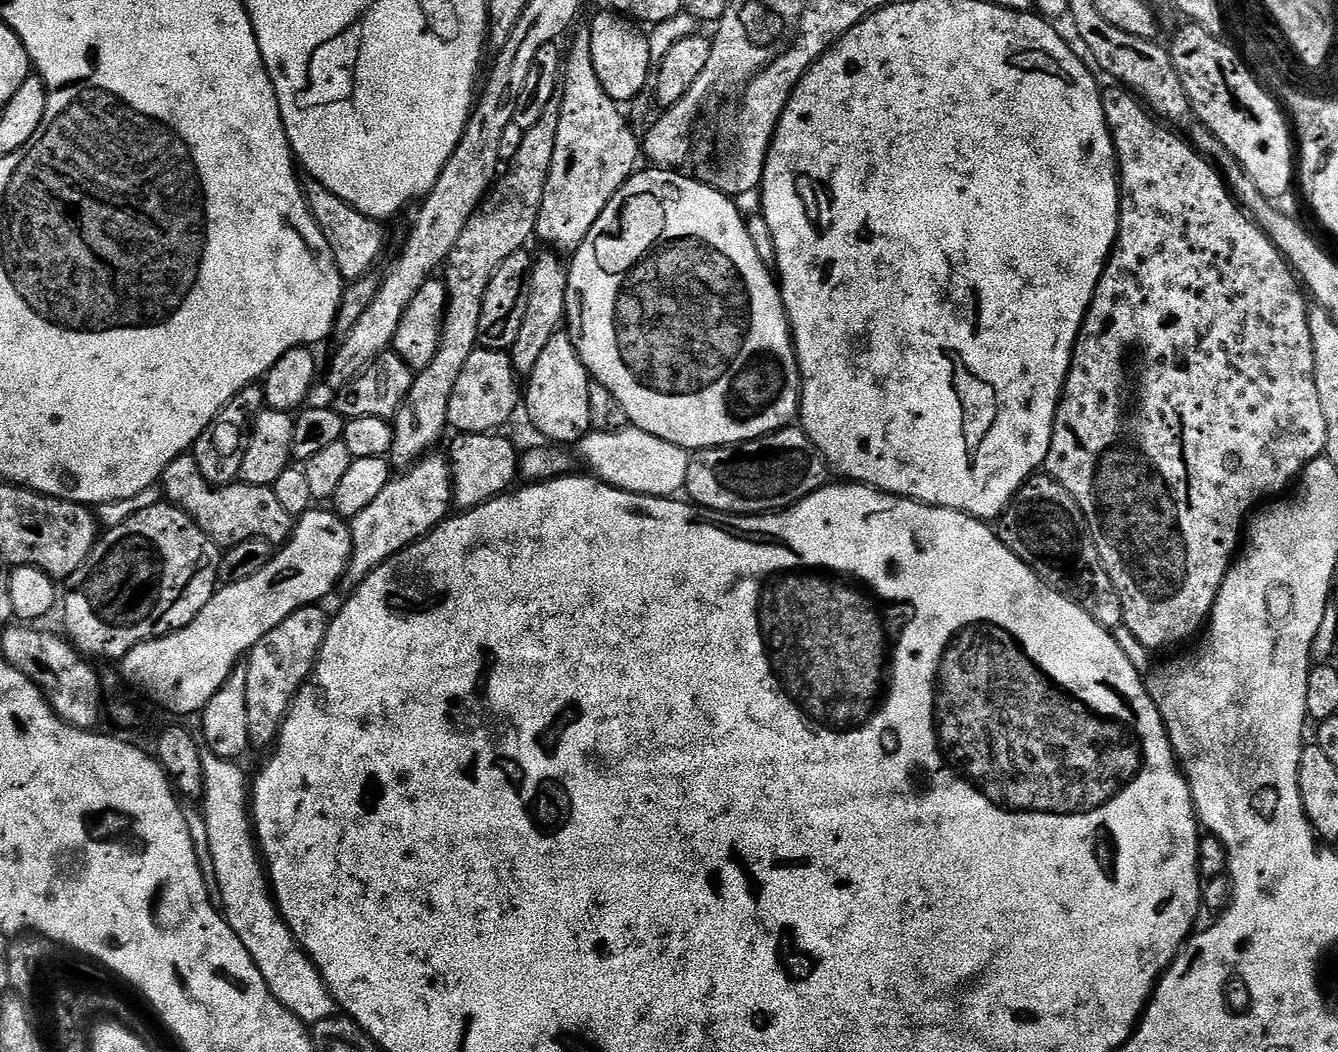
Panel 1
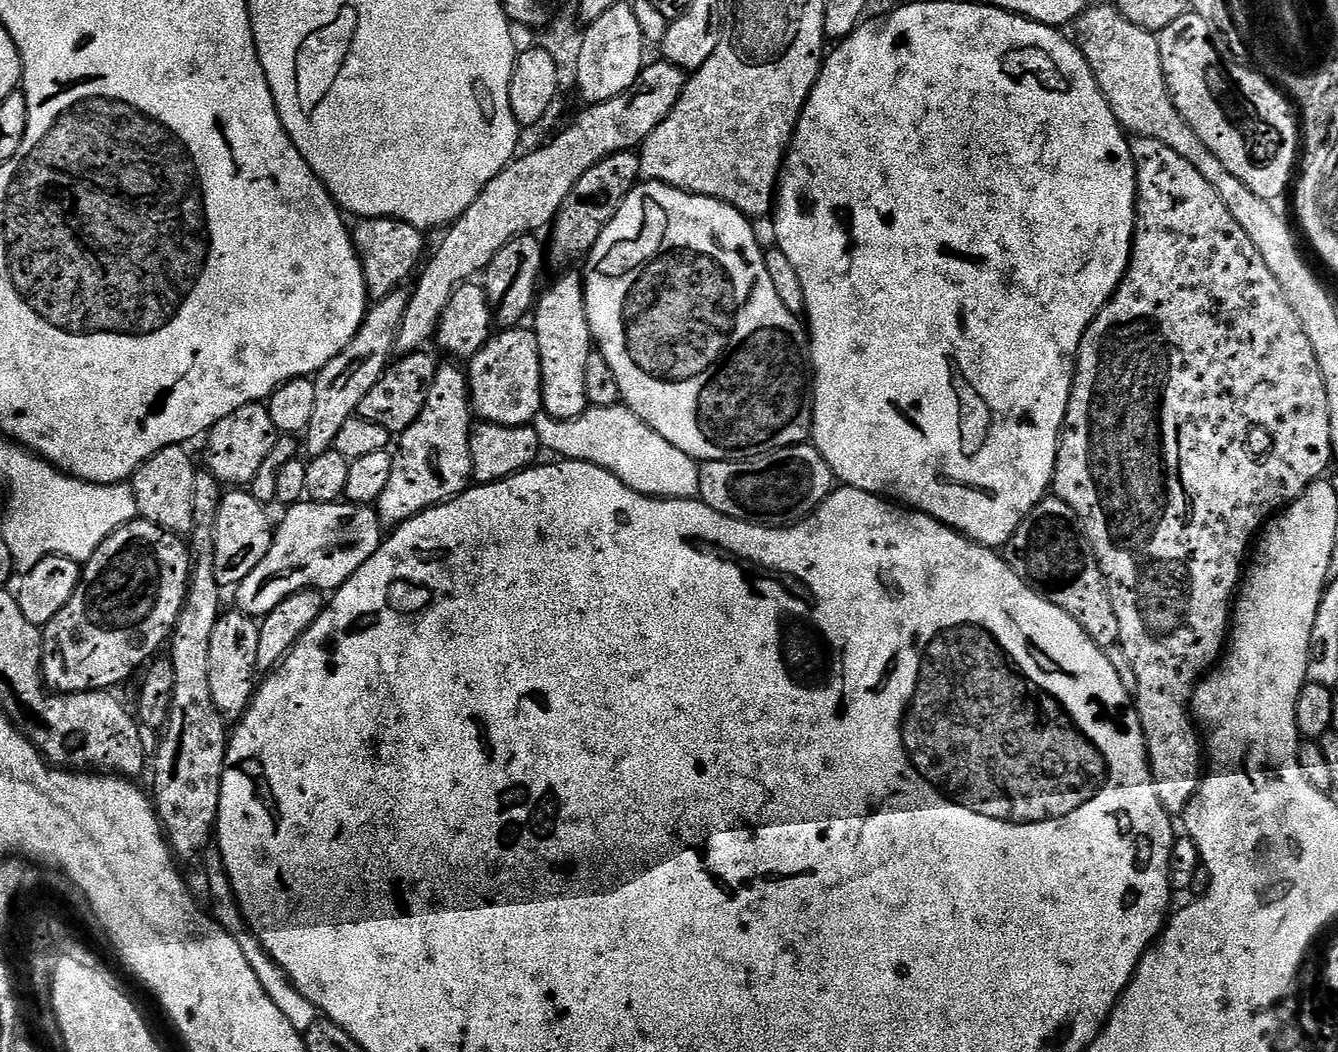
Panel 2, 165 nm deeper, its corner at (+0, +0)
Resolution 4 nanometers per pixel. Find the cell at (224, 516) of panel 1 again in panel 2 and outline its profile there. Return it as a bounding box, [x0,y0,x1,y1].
[130,444,194,534]

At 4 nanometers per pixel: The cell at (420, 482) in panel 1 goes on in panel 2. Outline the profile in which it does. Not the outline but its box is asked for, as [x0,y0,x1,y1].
[374,362,474,530]

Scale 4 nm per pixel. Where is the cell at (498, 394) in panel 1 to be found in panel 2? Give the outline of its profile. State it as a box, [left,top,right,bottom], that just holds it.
[467,326,542,428]

